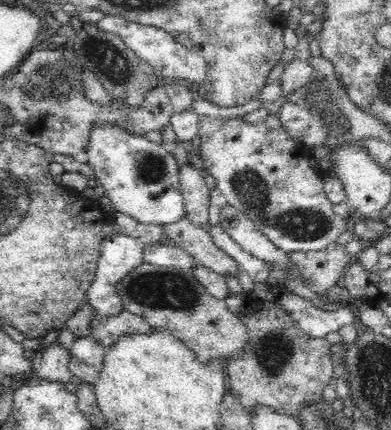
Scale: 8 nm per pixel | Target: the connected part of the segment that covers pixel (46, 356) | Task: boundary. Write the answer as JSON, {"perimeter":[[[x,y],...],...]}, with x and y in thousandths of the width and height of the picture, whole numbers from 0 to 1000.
{"perimeter":[[[141,793],[95,816],[95,833],[79,840],[87,872],[113,886],[151,886],[176,898],[184,870],[174,860],[174,842],[182,830],[179,812]]]}

